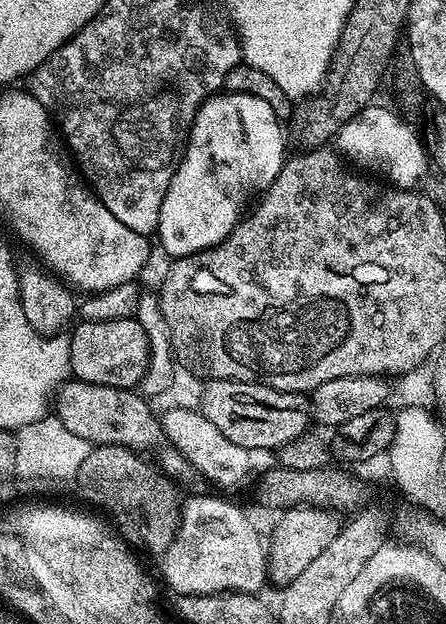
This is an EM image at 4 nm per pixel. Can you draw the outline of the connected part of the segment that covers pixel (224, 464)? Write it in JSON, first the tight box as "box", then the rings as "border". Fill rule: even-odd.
{"box":[160,408,252,486],"border":[[[168,408],[160,416],[160,426],[164,429],[166,438],[174,447],[188,459],[195,469],[216,484],[228,486],[236,484],[248,472],[252,460],[249,449],[238,446],[204,417],[203,412],[192,408]]]}

